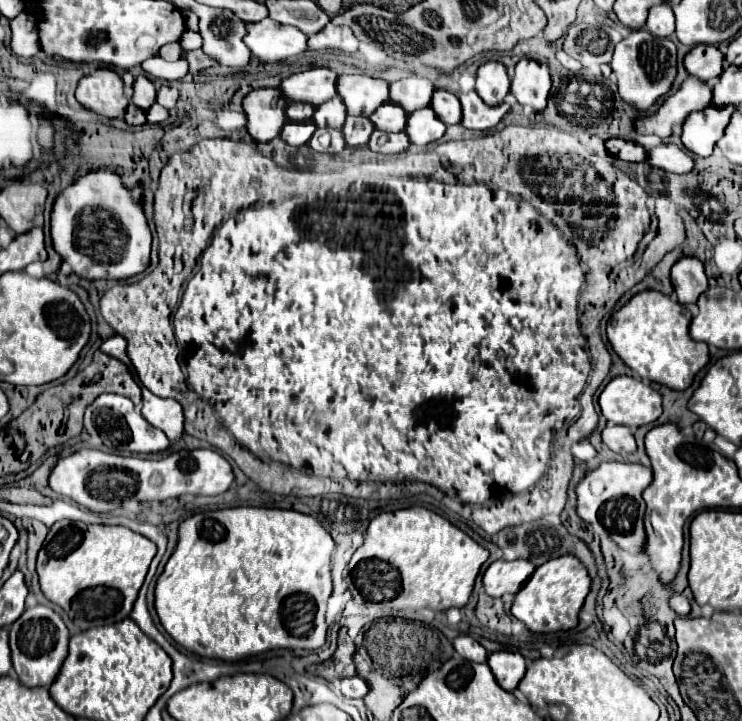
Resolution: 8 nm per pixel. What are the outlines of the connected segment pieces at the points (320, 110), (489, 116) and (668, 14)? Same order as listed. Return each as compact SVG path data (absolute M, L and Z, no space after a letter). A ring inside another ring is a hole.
M339 97L325 101L325 105L317 105L313 113L313 123L319 129L341 129L345 123L345 105Z
M475 91L471 93L459 93L457 95L461 101L461 109L463 109L463 117L461 117L461 125L465 129L473 129L473 131L485 131L495 127L503 115L509 111L509 103L501 103L497 107L489 107L485 105Z
M655 5L649 9L645 29L655 37L671 37L675 33L675 17L669 5Z

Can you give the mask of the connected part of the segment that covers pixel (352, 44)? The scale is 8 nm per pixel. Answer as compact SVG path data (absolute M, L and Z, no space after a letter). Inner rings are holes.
M329 23L317 35L311 35L307 45L311 51L319 49L339 49L345 53L359 51L359 41L357 37L353 37L353 31L347 25L333 25L333 23Z

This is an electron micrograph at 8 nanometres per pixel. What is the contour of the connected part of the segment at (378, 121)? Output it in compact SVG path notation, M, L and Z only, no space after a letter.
M385 103L369 119L373 121L375 129L379 129L379 131L403 131L407 113L399 105Z

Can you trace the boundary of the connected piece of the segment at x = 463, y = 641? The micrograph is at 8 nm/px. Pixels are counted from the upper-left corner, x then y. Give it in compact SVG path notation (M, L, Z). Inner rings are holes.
M461 635L453 641L453 647L461 657L465 657L467 661L475 661L475 663L485 663L487 661L487 651L481 643L477 643L473 637L469 635Z

